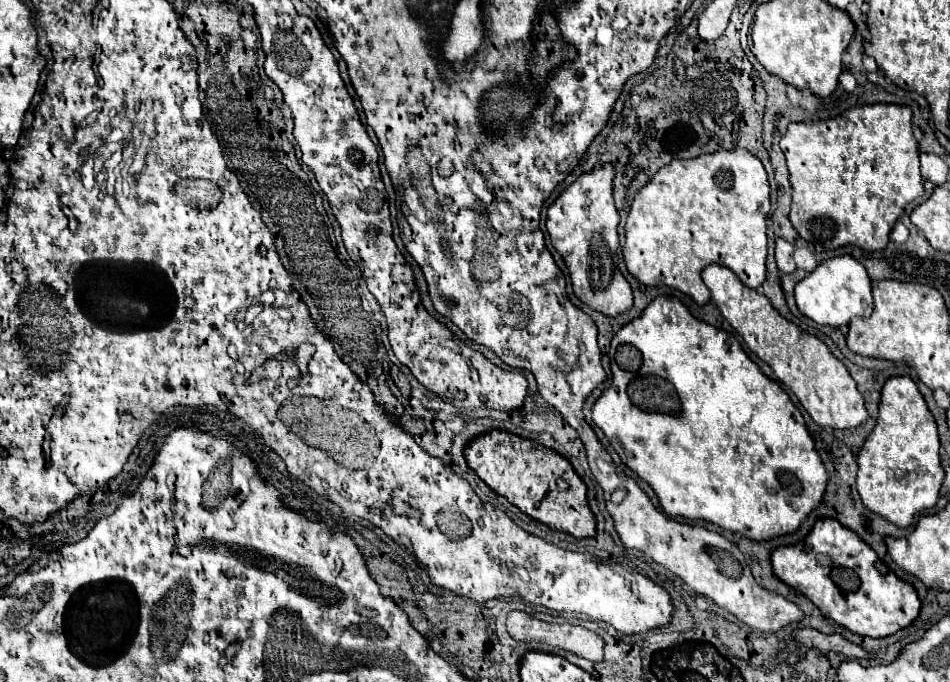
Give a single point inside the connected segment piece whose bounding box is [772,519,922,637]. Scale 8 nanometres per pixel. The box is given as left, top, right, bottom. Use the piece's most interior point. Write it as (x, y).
(834, 569)

